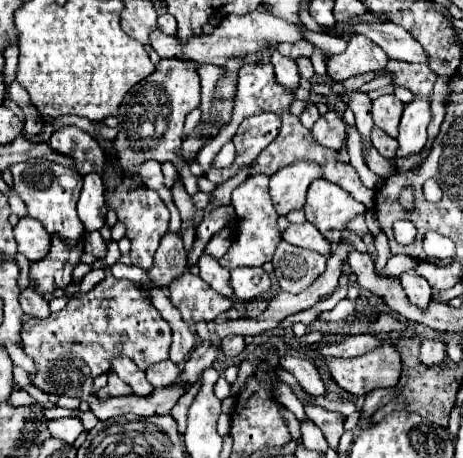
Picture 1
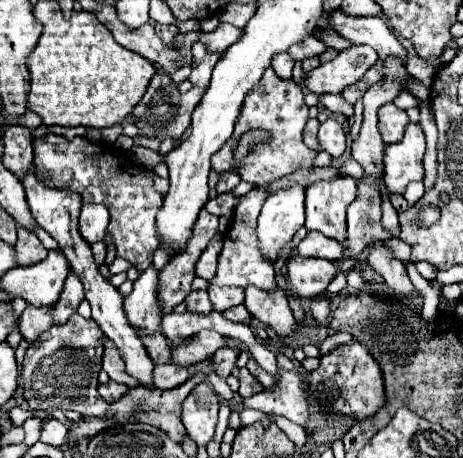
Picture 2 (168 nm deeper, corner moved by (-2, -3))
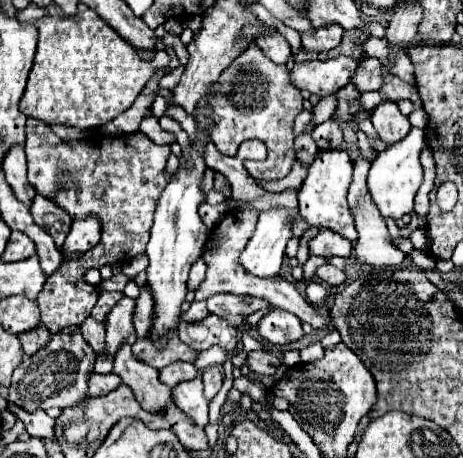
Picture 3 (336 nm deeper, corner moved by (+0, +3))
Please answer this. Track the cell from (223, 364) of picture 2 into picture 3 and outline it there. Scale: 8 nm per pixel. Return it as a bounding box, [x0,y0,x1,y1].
[203,366,223,402]

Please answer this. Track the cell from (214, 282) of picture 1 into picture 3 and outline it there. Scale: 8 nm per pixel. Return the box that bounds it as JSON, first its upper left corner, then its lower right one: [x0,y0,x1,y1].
[207,294,269,328]

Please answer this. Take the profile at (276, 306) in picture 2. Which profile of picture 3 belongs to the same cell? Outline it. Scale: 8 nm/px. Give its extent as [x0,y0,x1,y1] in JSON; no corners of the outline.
[259,308,303,344]

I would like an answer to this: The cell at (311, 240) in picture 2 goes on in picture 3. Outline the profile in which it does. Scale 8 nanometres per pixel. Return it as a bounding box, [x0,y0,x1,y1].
[309,230,351,258]

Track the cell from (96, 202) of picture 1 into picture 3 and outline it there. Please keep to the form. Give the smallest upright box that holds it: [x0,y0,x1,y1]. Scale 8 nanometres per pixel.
[61,218,101,254]

